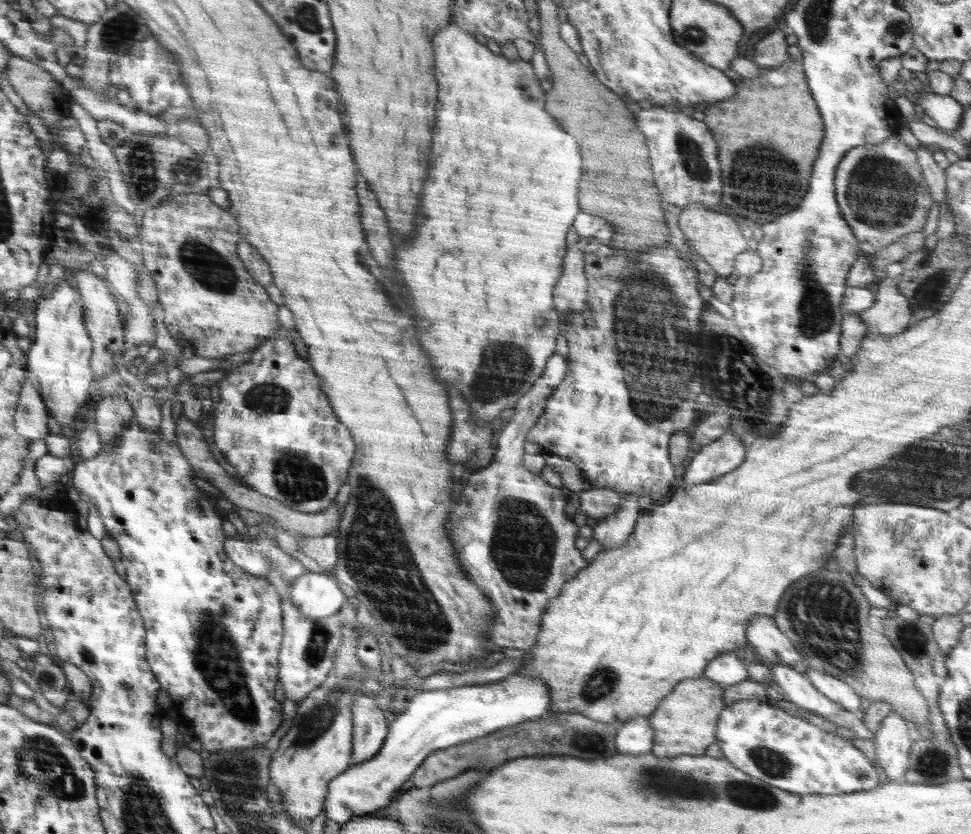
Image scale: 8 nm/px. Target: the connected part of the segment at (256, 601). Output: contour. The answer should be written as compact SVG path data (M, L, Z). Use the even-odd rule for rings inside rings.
M134 418L126 423L126 427L122 429L122 433L116 439L116 445L112 445L110 449L101 447L94 458L81 460L80 466L75 466L71 474L74 488L89 496L89 504L96 506L107 533L120 545L120 552L122 553L120 565L133 590L137 609L148 627L148 640L146 641L148 662L160 683L160 688L168 692L174 701L174 706L181 712L182 720L187 721L194 736L200 740L209 754L218 753L224 749L250 749L256 745L266 744L283 720L282 704L274 696L279 671L277 659L283 639L281 594L268 582L267 578L248 574L236 566L234 562L231 562L230 558L227 558L225 541L228 536L223 530L223 518L217 514L214 506L208 501L209 494L200 489L192 481L192 478L195 478L192 465L182 455L177 443L165 440L160 430L148 431L144 429L140 425L140 421Z

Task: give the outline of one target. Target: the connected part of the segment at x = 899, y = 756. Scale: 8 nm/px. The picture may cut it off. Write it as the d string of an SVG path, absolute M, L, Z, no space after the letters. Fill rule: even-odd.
M890 711L876 731L875 764L883 772L883 780L896 781L909 767L908 753L914 741L914 731L908 728L906 719L896 711Z

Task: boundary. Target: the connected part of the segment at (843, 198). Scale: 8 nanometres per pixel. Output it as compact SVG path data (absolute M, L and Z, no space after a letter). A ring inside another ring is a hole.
M897 134L877 145L850 149L838 163L835 190L842 217L858 240L859 250L866 256L906 234L922 231L928 210L934 204L930 188L922 177L916 151L901 141Z

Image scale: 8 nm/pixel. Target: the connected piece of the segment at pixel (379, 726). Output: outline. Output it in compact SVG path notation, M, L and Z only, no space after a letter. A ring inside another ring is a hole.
M369 695L360 696L352 704L352 756L351 764L360 764L374 758L386 740L390 725L390 712L372 704Z

